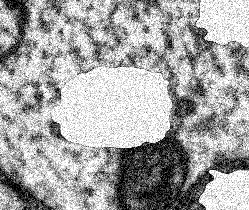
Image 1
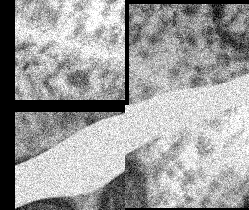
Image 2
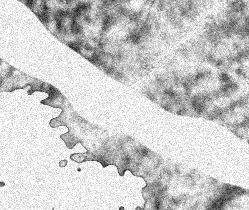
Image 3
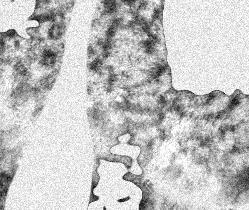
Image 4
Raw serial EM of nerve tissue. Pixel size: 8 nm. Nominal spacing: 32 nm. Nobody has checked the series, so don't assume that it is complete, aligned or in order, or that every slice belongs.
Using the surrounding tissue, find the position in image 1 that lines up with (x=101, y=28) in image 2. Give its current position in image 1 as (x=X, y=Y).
(x=147, y=46)

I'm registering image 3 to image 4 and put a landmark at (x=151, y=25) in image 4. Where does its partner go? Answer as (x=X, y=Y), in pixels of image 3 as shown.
(x=141, y=13)

